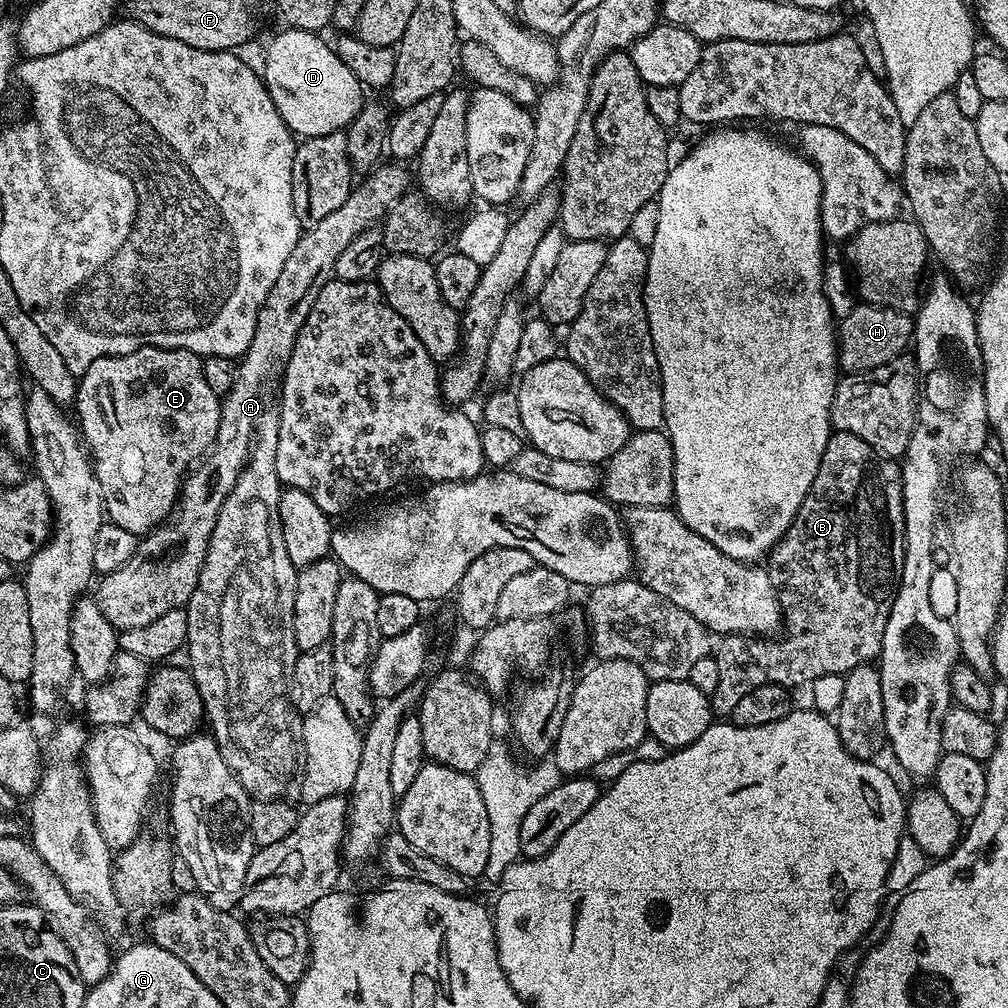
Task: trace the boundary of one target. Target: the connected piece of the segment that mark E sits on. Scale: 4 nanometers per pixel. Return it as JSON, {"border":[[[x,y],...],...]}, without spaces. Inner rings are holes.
{"border":[[[146,347],[130,354],[98,358],[98,362],[94,362],[79,377],[78,405],[84,415],[88,440],[92,443],[90,452],[98,465],[98,476],[103,487],[116,495],[113,500],[107,501],[107,515],[122,530],[137,538],[160,527],[171,516],[182,477],[216,441],[222,400],[206,383],[202,374],[203,365],[201,357],[184,348]]]}

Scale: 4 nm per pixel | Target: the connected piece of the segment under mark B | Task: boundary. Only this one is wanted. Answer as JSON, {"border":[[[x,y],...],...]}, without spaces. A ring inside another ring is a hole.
{"border":[[[833,431],[828,437],[828,445],[822,454],[822,462],[818,466],[818,474],[814,474],[814,482],[802,502],[802,506],[784,538],[796,552],[792,556],[800,556],[796,564],[786,567],[788,577],[784,580],[784,588],[792,595],[787,608],[792,611],[792,622],[786,626],[786,632],[796,648],[804,648],[800,652],[800,660],[796,660],[796,668],[792,668],[792,680],[801,680],[804,685],[804,676],[811,676],[813,680],[823,676],[839,676],[847,674],[852,668],[879,657],[883,635],[886,632],[886,622],[890,618],[892,603],[896,597],[896,590],[900,586],[900,575],[904,565],[904,507],[902,506],[902,482],[900,480],[901,465],[895,459],[885,458],[876,453],[866,442],[849,432]]]}

